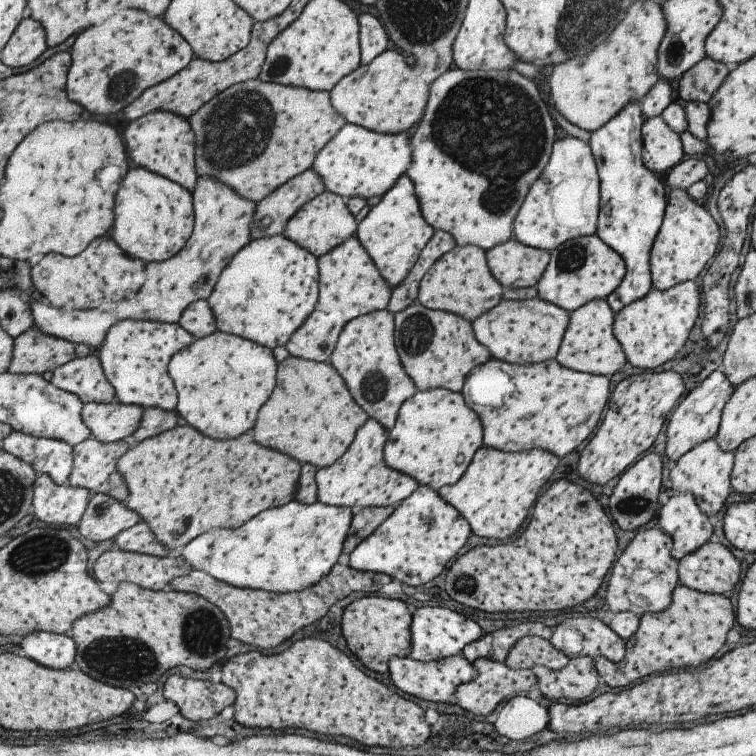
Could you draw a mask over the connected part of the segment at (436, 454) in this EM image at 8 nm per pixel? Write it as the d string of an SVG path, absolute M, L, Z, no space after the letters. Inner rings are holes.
M448 389L416 391L405 400L383 448L384 462L412 477L419 485L437 491L462 478L476 451L483 445L483 426L478 414L466 406L462 393Z

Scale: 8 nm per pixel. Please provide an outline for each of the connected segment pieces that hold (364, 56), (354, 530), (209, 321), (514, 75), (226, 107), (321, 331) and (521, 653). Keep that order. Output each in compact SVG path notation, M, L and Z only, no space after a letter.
M364 12L359 20L359 47L361 50L361 64L370 64L379 54L388 48L388 39L385 26L376 16Z
M396 506L364 507L351 518L349 533L343 544L344 559L357 547L358 543L371 535L394 511Z
M205 299L187 306L178 323L196 339L210 336L217 329L213 310Z
M448 69L430 84L422 122L413 130L412 162L406 174L415 186L421 213L434 229L451 234L460 246L476 245L485 251L513 238L513 222L530 190L548 164L556 140L554 120L534 80L514 69Z
M252 79L214 95L188 118L195 134L198 177L214 177L231 186L242 198L259 203L279 186L313 166L318 153L347 123L334 110L330 93Z
M357 236L347 238L318 259L319 299L314 312L285 344L289 354L312 361L328 361L345 324L372 311L386 309L392 288L380 274Z
M529 636L514 643L505 663L511 669L531 669L540 665L557 671L565 667L570 659L571 657L566 656L561 650L554 648L549 640Z

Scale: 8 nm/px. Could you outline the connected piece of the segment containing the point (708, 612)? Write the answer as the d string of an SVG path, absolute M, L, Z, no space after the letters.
M678 585L673 590L673 598L667 609L657 613L646 613L639 618L638 630L625 641L624 658L617 663L599 656L594 660L598 674L604 682L612 688L624 688L640 678L646 678L648 674L658 674L660 671L683 668L684 666L702 666L726 643L726 634L733 628L736 622L734 608L730 599L720 593L703 593L686 585Z

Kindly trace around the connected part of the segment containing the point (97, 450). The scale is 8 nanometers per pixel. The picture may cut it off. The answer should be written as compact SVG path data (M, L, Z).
M94 436L88 437L84 442L73 446L73 467L68 484L88 489L92 494L104 493L120 502L126 501L129 488L123 476L118 472L117 462L128 449L128 443L123 439L103 443Z

